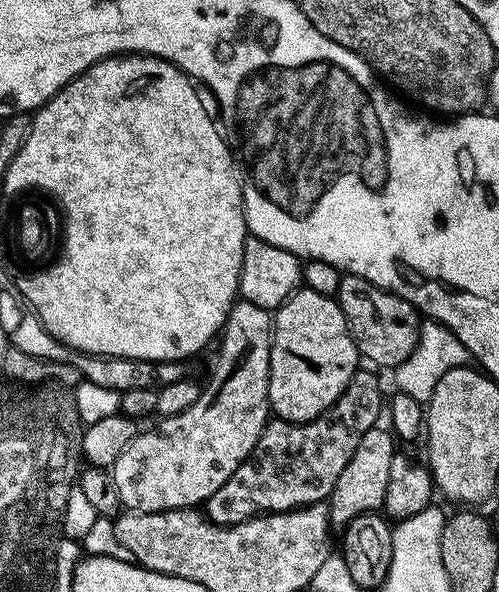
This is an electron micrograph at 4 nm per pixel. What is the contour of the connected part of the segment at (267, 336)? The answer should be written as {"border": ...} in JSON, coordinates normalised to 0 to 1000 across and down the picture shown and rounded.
{"border":[[[477,505],[451,541],[439,568],[443,596],[427,622],[427,637],[403,657],[399,679],[383,693],[357,703],[333,703],[317,723],[285,728],[238,767],[224,787],[230,821],[238,826],[244,853],[263,865],[333,865],[353,858],[395,858],[471,801],[471,794],[507,764],[523,730],[543,703],[539,688],[539,613],[547,583],[547,534],[541,522],[521,520],[503,510]]]}

